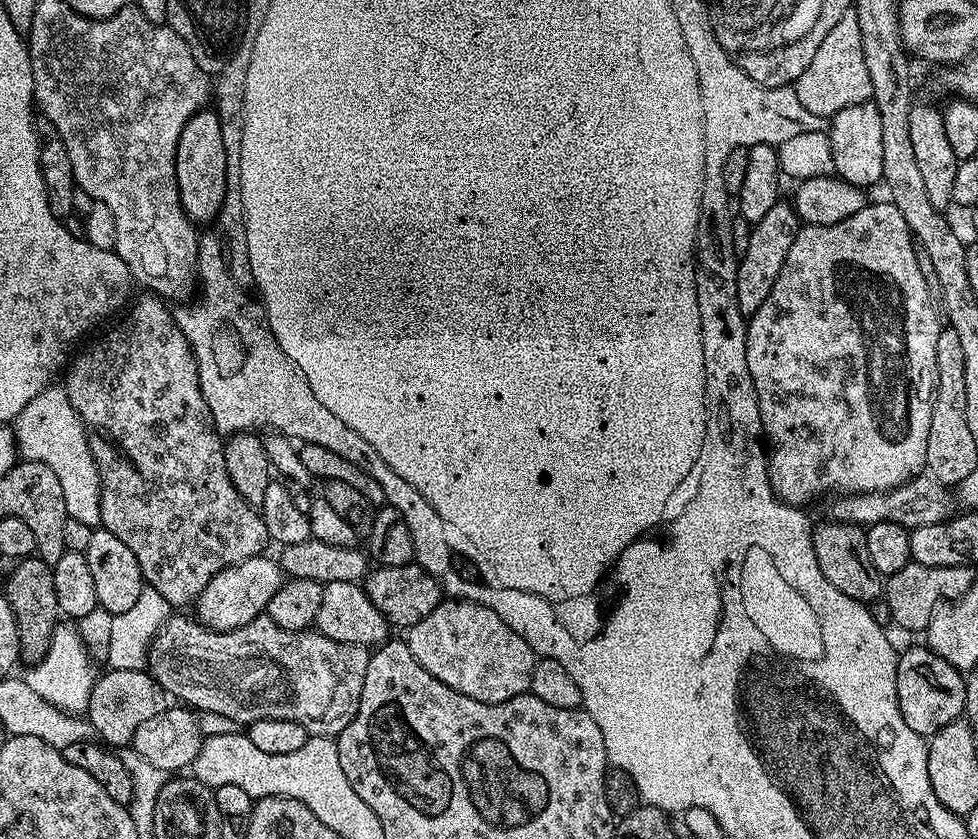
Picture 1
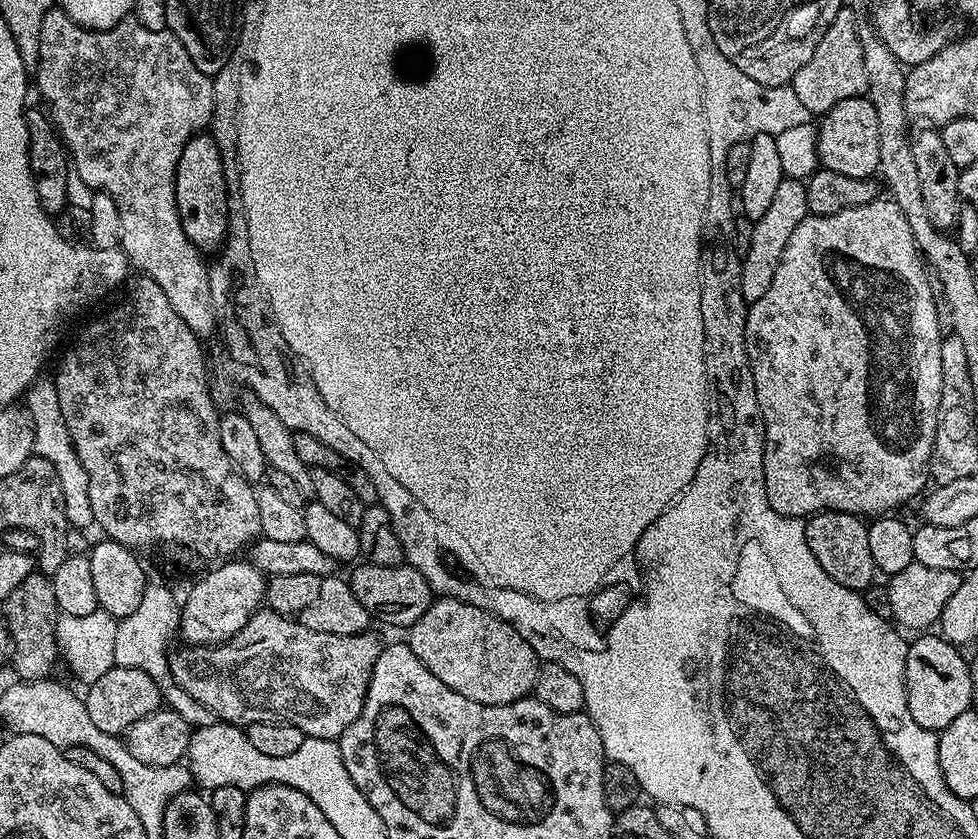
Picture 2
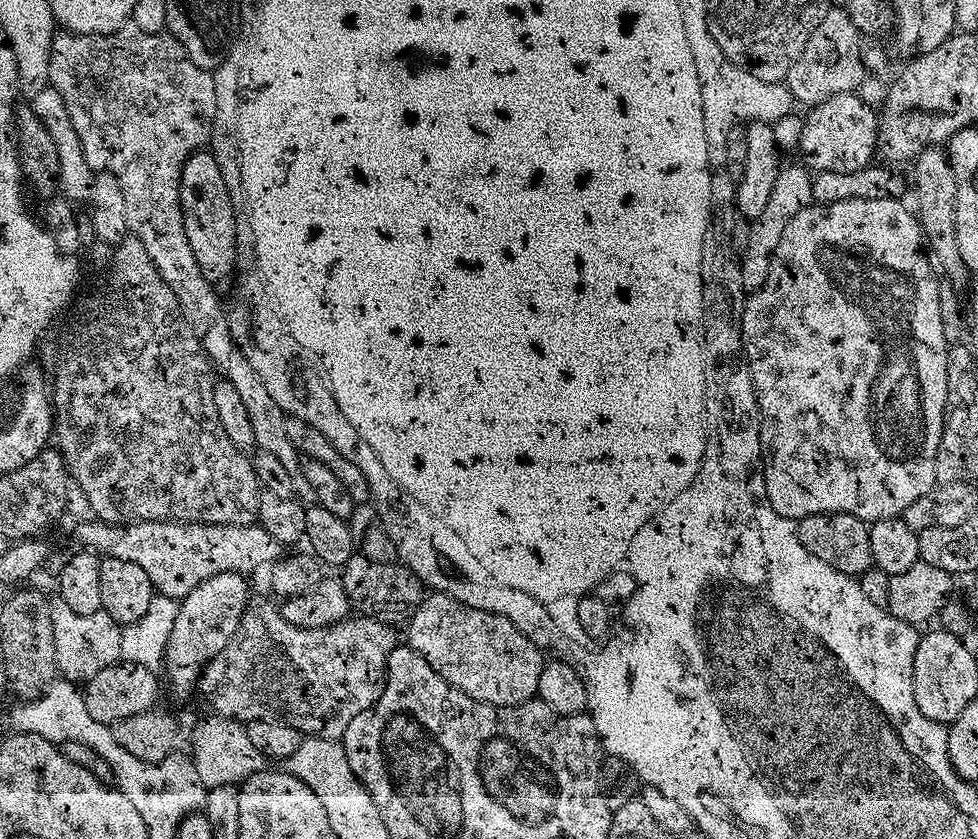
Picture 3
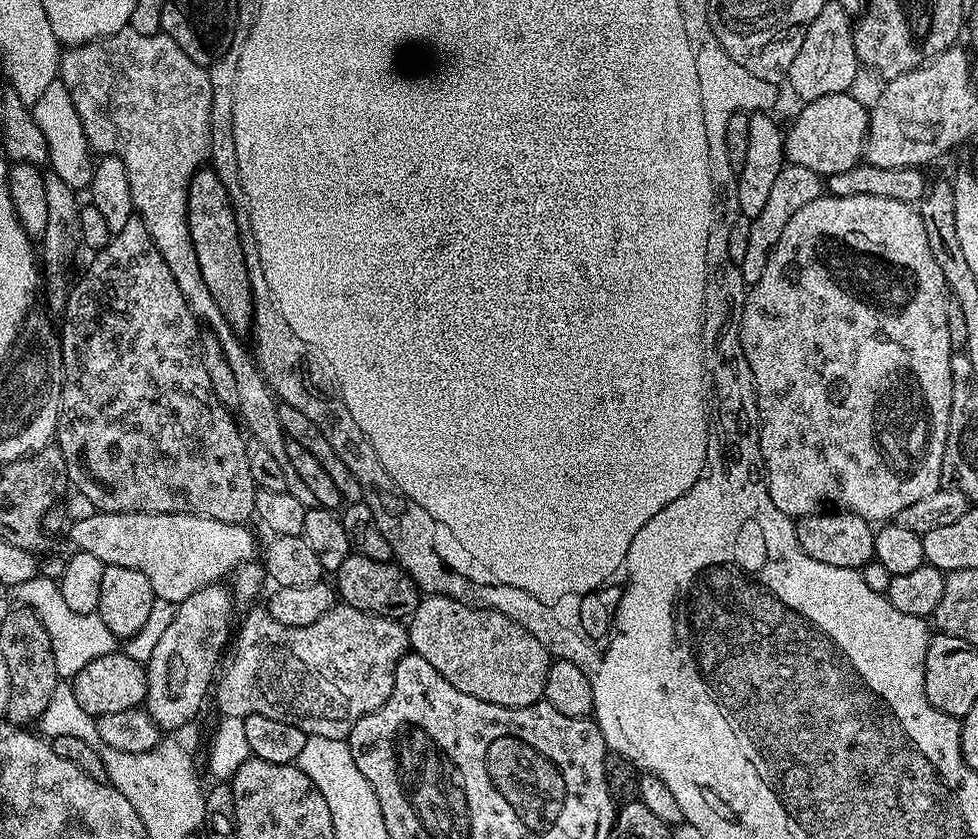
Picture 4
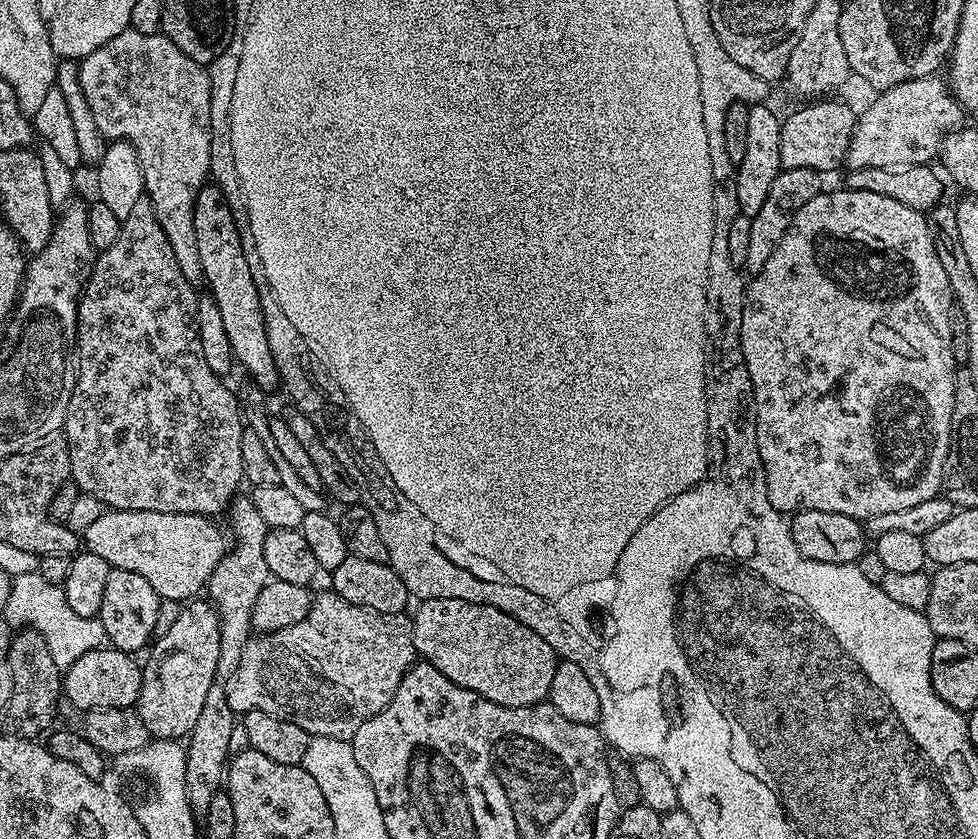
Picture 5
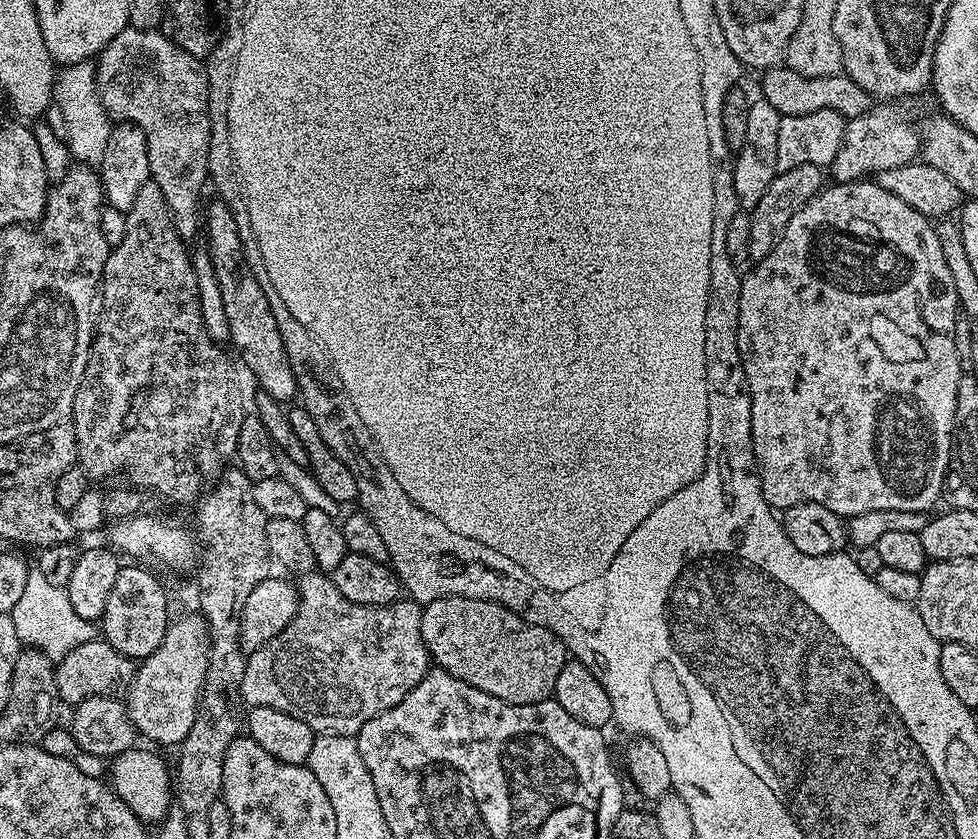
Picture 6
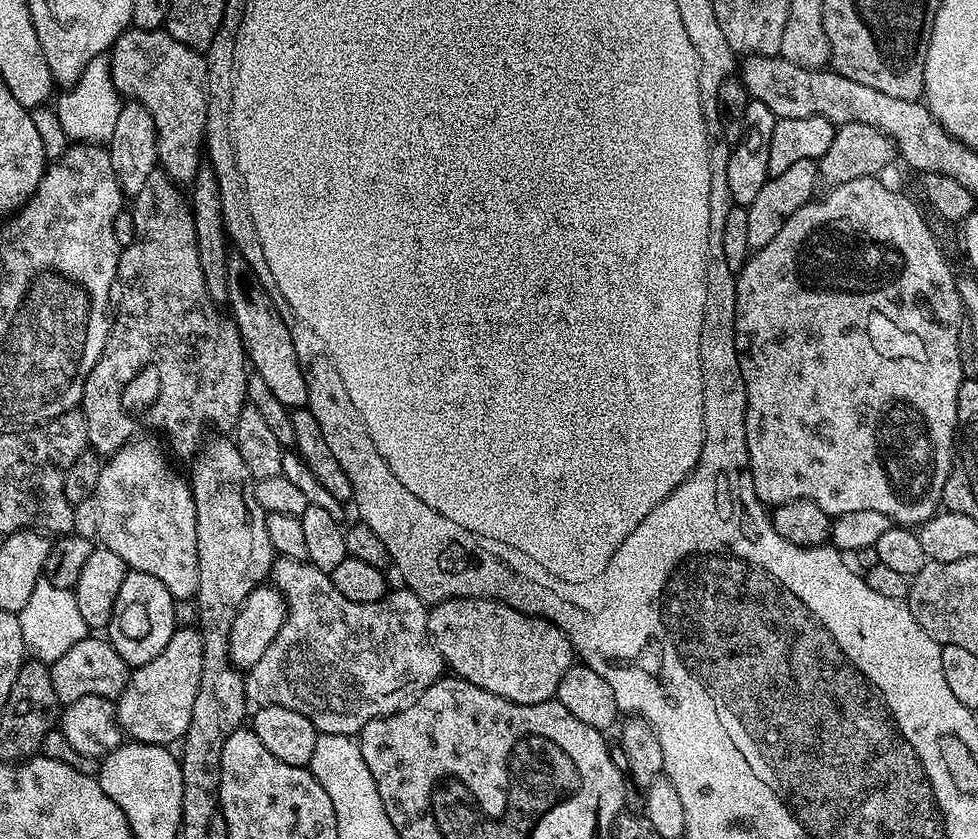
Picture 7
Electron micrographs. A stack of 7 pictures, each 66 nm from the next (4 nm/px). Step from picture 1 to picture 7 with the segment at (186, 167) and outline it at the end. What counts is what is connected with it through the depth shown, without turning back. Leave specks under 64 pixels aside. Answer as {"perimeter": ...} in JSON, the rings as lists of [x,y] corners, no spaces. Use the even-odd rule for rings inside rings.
{"perimeter":[[[238,254],[229,255],[226,266],[227,311],[238,326],[242,346],[251,371],[266,382],[266,387],[274,393],[274,398],[287,408],[303,408],[308,403],[306,378],[302,378],[302,366],[298,366],[298,354],[294,354],[294,338],[289,323],[272,301],[272,293],[262,286],[258,274]]]}

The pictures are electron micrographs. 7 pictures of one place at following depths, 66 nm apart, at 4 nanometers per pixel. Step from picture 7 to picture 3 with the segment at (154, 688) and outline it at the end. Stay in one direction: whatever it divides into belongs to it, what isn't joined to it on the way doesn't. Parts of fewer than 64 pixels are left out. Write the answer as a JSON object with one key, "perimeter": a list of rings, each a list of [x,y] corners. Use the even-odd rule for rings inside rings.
{"perimeter":[[[239,572],[214,574],[179,601],[177,618],[166,642],[162,669],[163,675],[168,675],[169,686],[178,695],[184,696],[197,687],[205,664],[220,653],[230,638],[234,638],[234,630],[238,630],[242,610],[246,610],[250,595],[244,580],[247,579]]]}

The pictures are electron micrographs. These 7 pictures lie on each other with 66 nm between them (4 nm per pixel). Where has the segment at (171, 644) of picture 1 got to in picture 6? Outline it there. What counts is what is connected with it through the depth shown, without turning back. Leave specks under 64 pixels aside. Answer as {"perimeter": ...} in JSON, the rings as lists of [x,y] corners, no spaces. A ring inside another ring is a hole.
{"perimeter":[[[319,570],[301,575],[298,591],[298,610],[286,630],[248,656],[246,674],[242,674],[241,701],[252,708],[270,706],[282,710],[282,714],[294,714],[317,734],[355,737],[370,718],[398,706],[428,672],[430,657],[422,642],[421,605],[411,598],[401,598],[381,608],[355,604],[350,598],[342,598],[331,575]]]}

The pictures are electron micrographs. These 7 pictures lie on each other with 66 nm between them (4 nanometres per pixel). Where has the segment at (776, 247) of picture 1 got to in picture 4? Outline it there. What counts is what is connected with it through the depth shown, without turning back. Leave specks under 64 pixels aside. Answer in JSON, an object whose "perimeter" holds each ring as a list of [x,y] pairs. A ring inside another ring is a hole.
{"perimeter":[[[785,163],[784,169],[778,174],[774,187],[770,190],[762,214],[751,217],[750,243],[746,250],[746,258],[742,258],[739,264],[745,285],[756,284],[758,278],[762,278],[762,270],[766,270],[766,262],[778,238],[782,238],[782,230],[786,230],[786,222],[790,222],[790,218],[794,218],[794,214],[798,214],[798,210],[802,210],[806,202],[814,202],[814,198],[821,196],[825,188],[825,181],[818,174],[814,174],[814,170],[806,166]]]}

